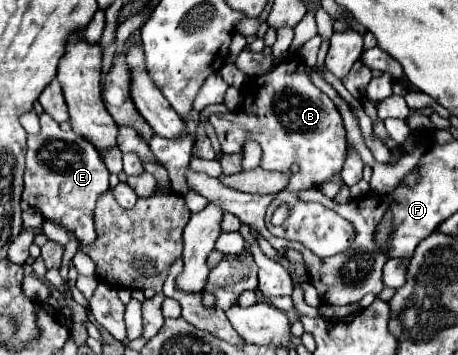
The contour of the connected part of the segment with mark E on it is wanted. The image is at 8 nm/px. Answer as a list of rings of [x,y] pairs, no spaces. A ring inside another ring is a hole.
[[[48,114],[40,116],[40,124],[40,134],[28,136],[22,200],[32,208],[38,208],[46,220],[58,222],[74,232],[82,246],[90,246],[96,240],[94,206],[98,196],[108,190],[108,168],[96,148],[82,136],[72,130],[64,132]]]

